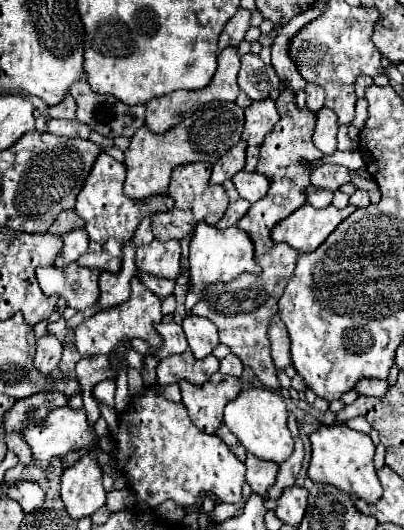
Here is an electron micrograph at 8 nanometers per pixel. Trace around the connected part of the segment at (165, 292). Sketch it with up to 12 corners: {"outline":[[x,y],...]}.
{"outline":[[144,277],[142,281],[162,301],[174,293],[174,281]]}

